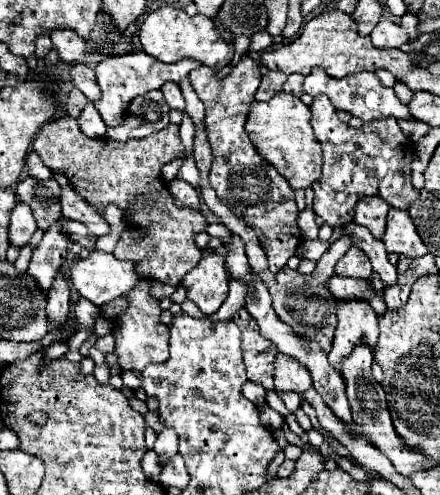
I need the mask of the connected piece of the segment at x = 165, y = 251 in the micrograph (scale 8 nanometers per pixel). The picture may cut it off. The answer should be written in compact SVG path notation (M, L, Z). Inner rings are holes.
M65 115L61 119L53 119L53 121L45 123L39 129L39 133L33 141L33 151L39 155L39 159L49 169L61 171L69 179L73 189L77 189L77 193L89 205L93 205L97 211L103 211L109 203L115 203L123 211L123 217L125 217L129 227L121 233L121 239L119 239L113 255L117 259L133 261L137 265L137 269L141 269L143 277L157 279L157 281L167 283L167 285L177 285L177 283L181 283L185 273L189 273L189 269L193 269L199 263L199 249L195 247L193 237L195 237L195 233L205 231L205 217L199 211L177 207L173 203L173 195L169 193L167 185L161 179L161 167L163 165L167 165L169 161L175 161L177 158L185 157L185 147L179 139L179 127L177 125L167 125L165 129L161 129L161 133L153 133L153 135L143 137L143 139L117 143L117 141L109 141L109 139L85 137L81 133L77 121L69 115ZM133 229L141 229L141 231L145 231L145 235L143 237L131 237Z

